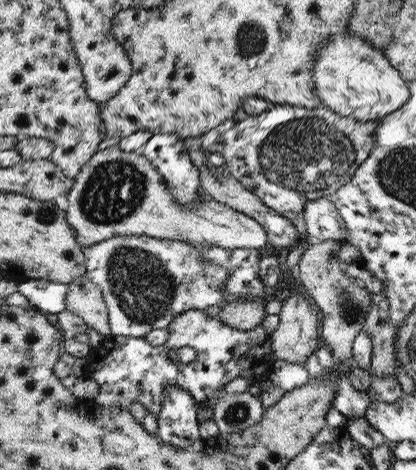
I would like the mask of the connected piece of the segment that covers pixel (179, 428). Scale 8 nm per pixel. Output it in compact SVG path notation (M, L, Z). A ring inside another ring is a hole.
M175 384L163 390L161 409L155 419L157 437L168 446L187 448L199 439L196 402Z

